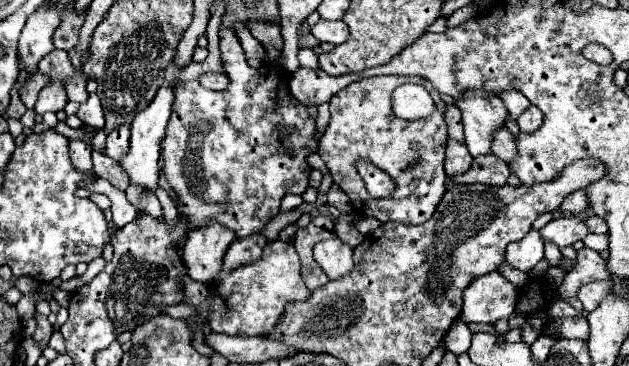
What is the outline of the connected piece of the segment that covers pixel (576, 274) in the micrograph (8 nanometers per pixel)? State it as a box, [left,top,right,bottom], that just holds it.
[557,248,611,300]

